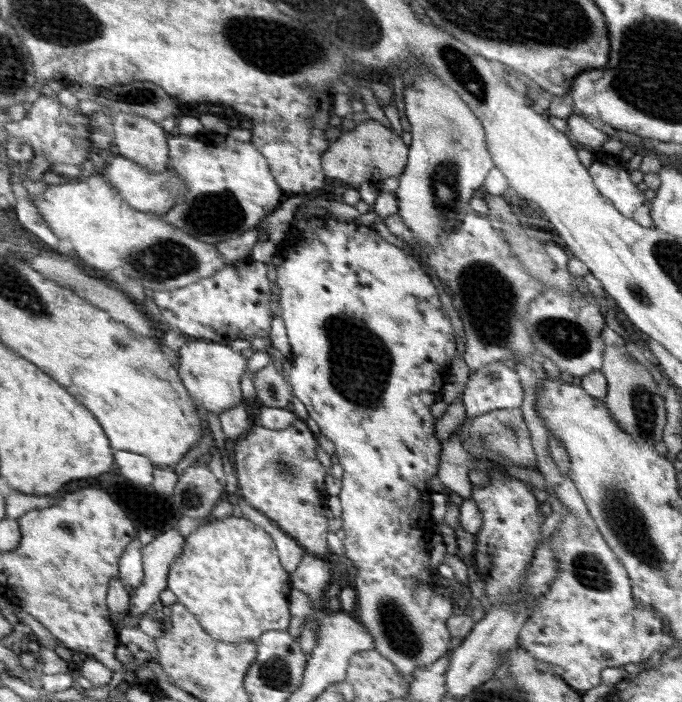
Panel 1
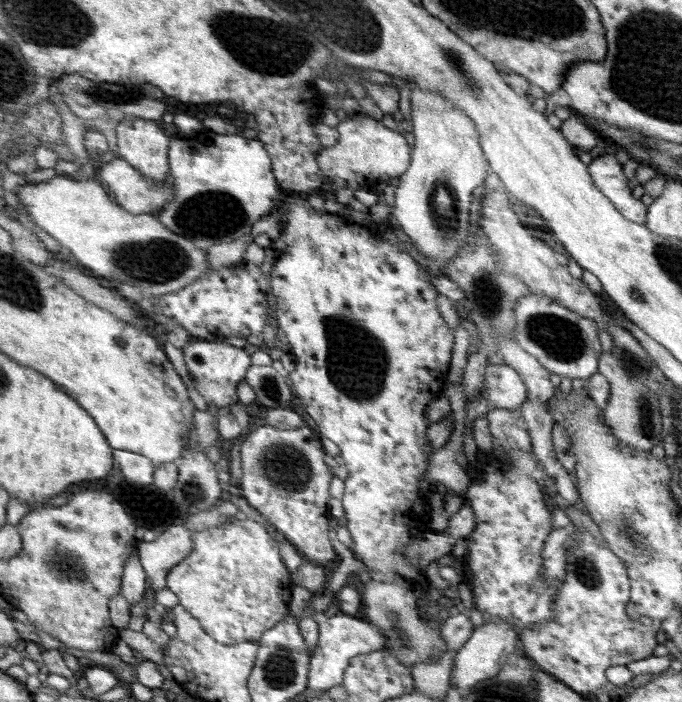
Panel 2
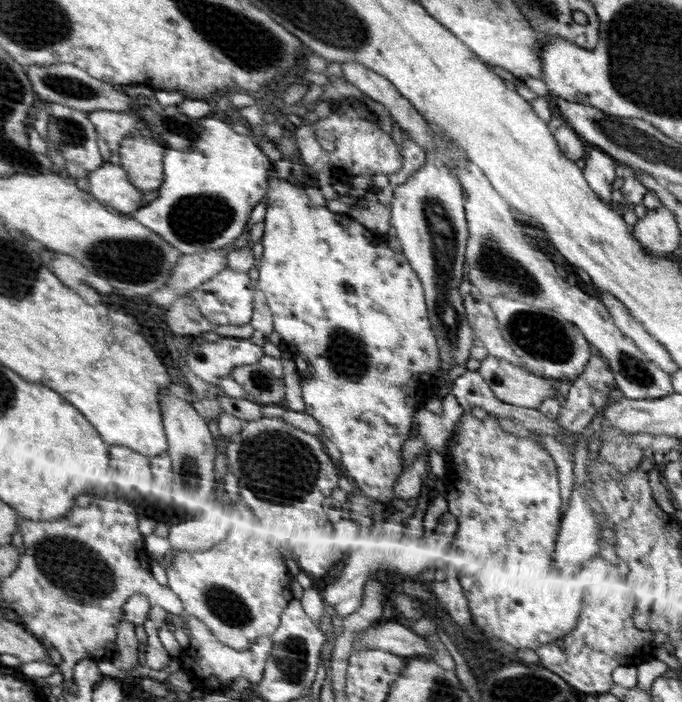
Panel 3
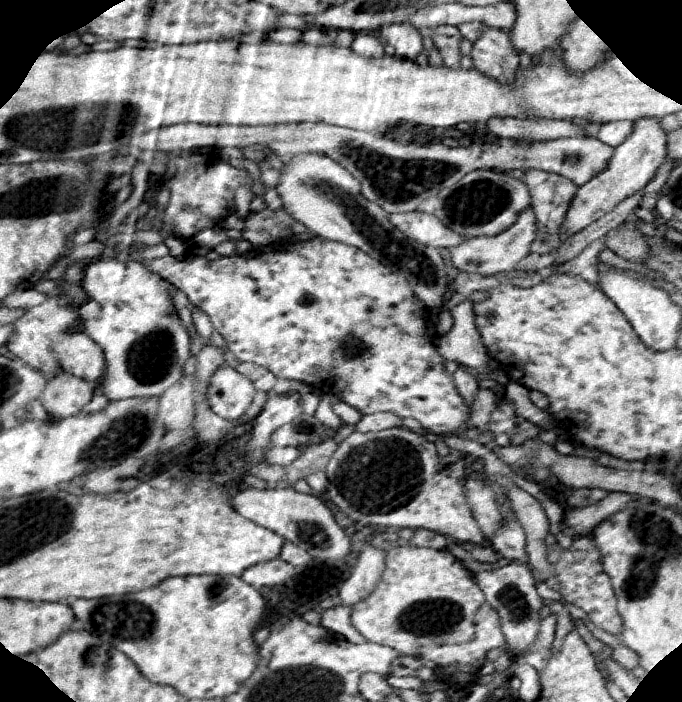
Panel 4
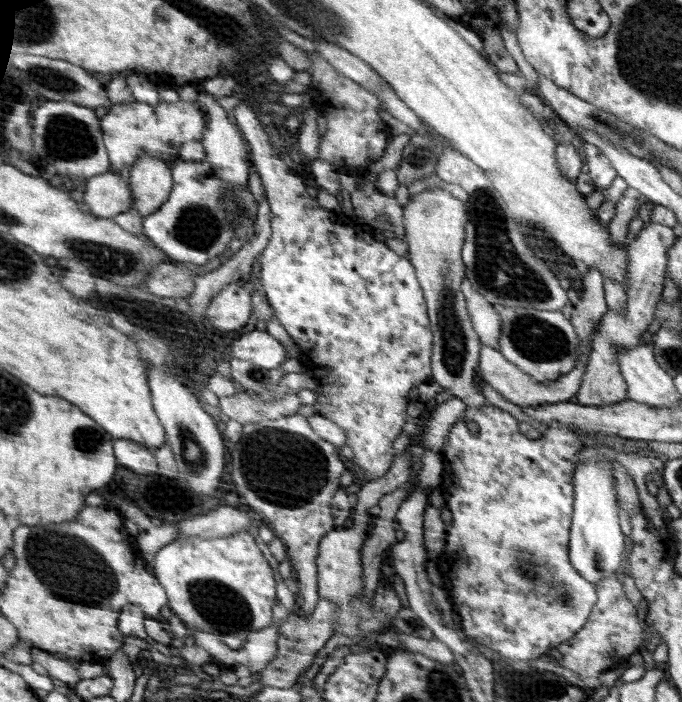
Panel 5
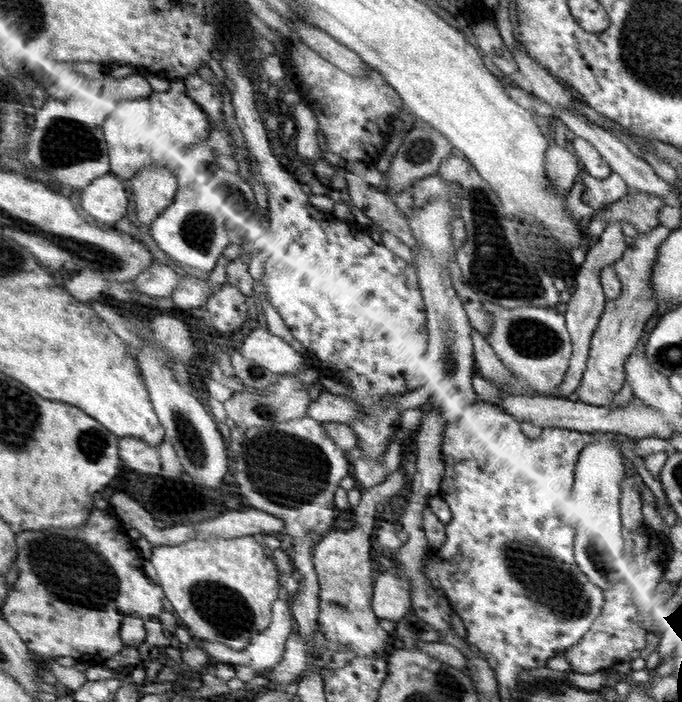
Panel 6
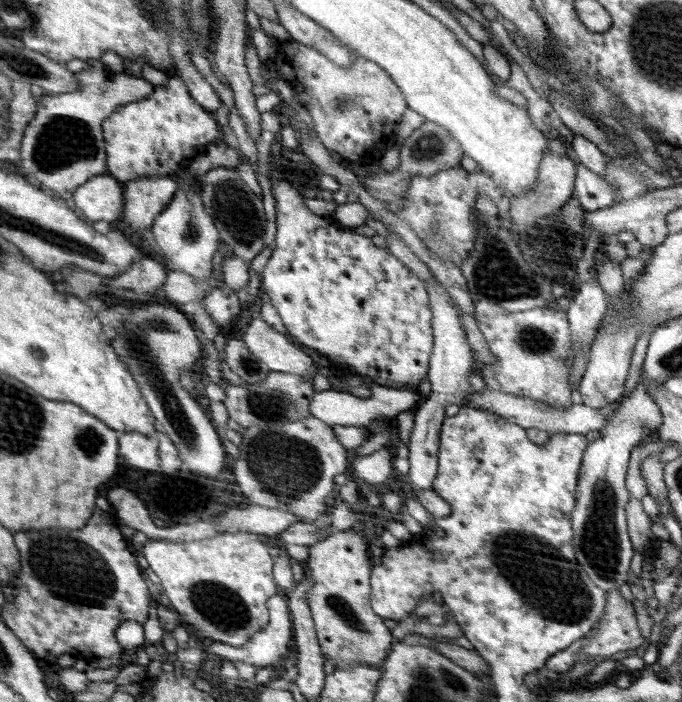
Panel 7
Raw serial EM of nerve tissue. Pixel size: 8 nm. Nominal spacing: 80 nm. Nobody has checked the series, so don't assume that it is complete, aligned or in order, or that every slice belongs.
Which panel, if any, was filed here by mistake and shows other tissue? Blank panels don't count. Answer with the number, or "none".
none

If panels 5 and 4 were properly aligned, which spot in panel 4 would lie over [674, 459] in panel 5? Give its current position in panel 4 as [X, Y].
[656, 198]

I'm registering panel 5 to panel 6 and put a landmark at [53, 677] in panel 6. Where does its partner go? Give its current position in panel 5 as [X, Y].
[50, 675]

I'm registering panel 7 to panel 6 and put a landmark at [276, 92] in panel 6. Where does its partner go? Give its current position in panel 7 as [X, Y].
[279, 94]

